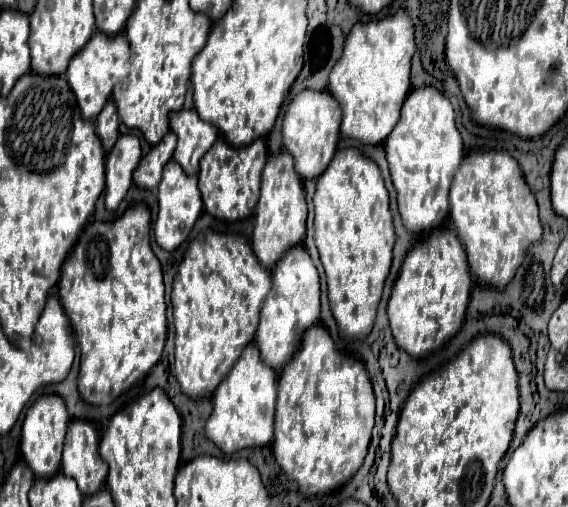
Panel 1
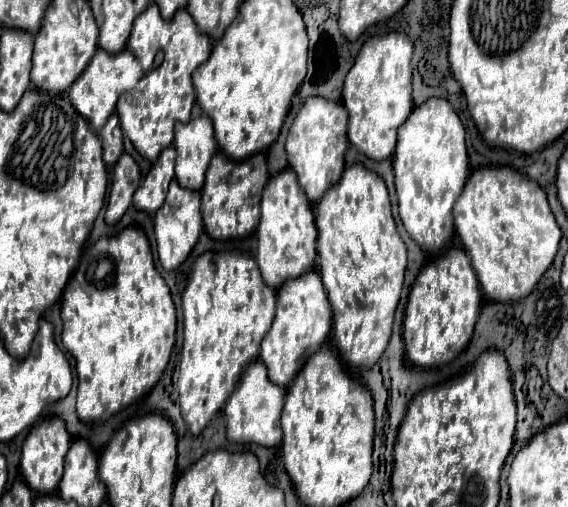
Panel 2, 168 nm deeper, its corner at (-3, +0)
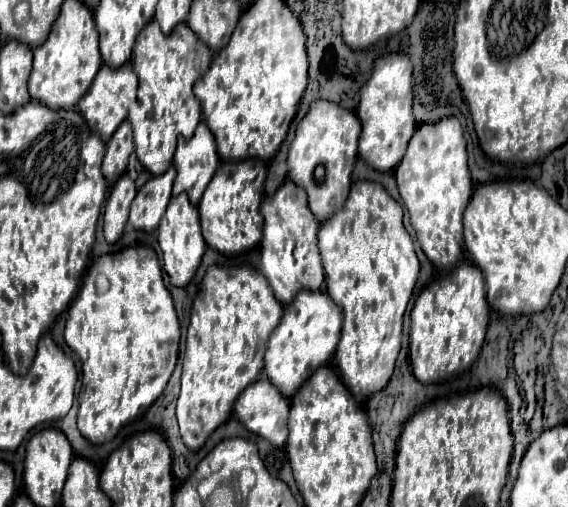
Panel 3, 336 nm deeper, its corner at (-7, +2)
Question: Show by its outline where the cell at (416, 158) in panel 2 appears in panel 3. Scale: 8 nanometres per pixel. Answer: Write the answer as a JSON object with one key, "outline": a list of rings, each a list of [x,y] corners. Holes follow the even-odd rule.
{"outline":[[[444,118],[432,126],[422,124],[414,132],[402,162],[394,170],[416,238],[438,270],[454,268],[462,256],[462,214],[474,190],[466,162],[466,140],[460,122],[456,118]]]}

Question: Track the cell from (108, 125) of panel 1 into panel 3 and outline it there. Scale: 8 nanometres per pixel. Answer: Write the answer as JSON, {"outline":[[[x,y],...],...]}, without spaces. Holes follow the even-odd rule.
{"outline":[[[122,122],[114,136],[106,142],[106,156],[102,162],[102,172],[110,184],[114,184],[126,172],[132,150],[134,150],[132,128],[128,122]]]}

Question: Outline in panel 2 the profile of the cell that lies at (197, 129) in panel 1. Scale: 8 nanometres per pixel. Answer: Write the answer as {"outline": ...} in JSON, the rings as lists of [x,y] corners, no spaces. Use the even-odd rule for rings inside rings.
{"outline":[[[198,116],[190,122],[178,122],[174,128],[176,156],[176,180],[182,188],[200,190],[210,158],[216,154],[218,144],[214,140],[214,128],[208,116]]]}

